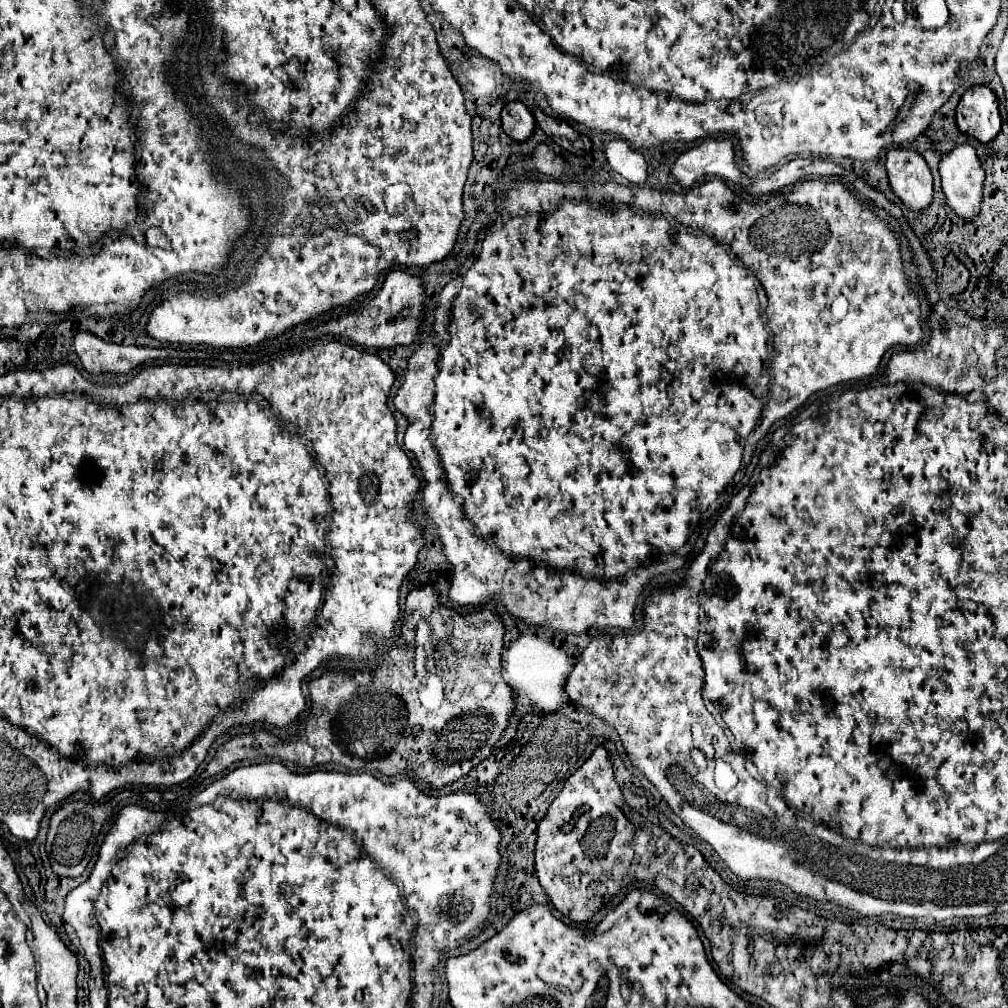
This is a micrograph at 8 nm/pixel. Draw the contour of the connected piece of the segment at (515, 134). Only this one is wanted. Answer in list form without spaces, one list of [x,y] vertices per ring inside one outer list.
[[[511,101],[503,107],[501,123],[503,123],[503,131],[517,141],[525,141],[535,127],[533,113],[521,101]]]

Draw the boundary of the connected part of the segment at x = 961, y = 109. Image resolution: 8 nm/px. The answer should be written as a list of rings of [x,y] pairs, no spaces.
[[[985,85],[967,89],[957,105],[957,127],[981,143],[991,141],[1001,131],[1001,115],[995,93]]]

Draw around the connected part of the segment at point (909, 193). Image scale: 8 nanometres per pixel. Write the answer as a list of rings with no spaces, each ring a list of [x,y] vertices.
[[[893,147],[887,151],[885,167],[893,193],[913,211],[925,209],[933,197],[933,177],[917,151]]]

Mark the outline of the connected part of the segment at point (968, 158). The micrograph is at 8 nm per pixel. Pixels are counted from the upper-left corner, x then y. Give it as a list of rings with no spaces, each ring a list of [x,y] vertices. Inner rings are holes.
[[[969,143],[955,145],[939,163],[943,181],[943,193],[947,205],[961,217],[973,219],[979,213],[981,189],[983,189],[983,167]]]

